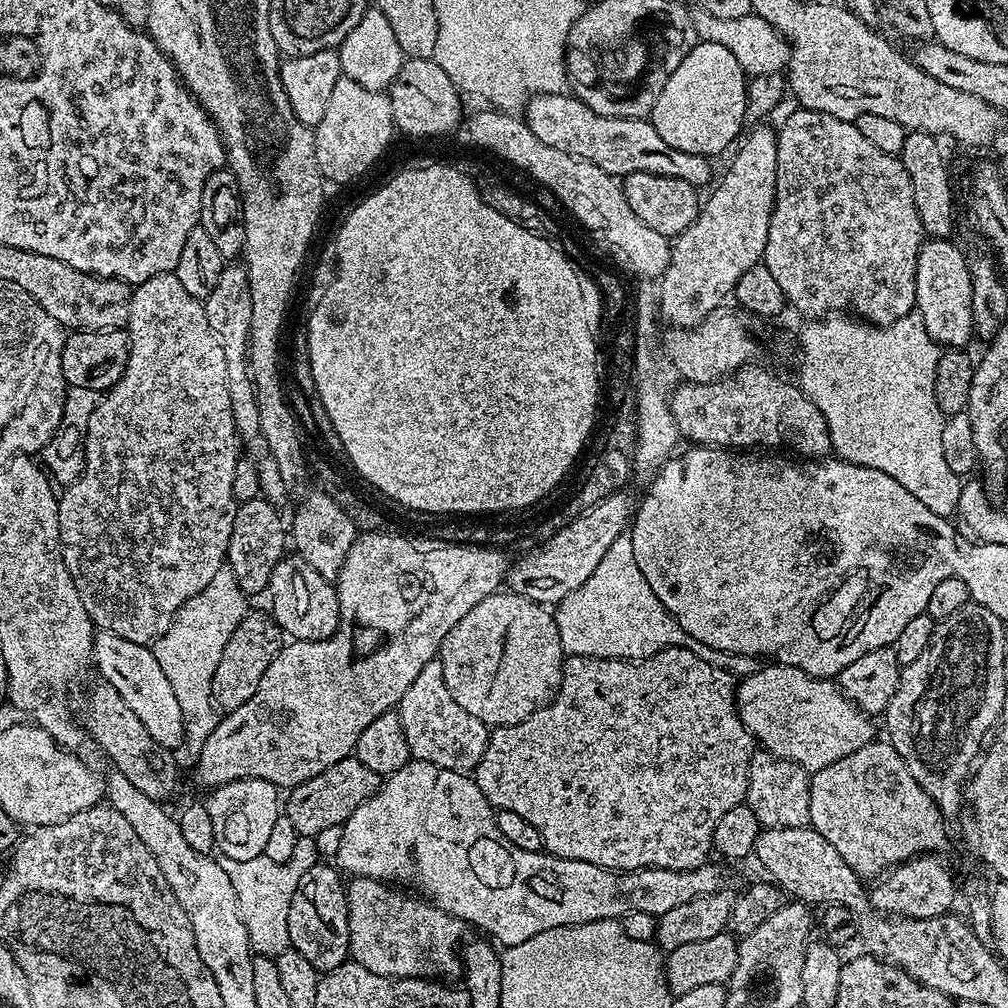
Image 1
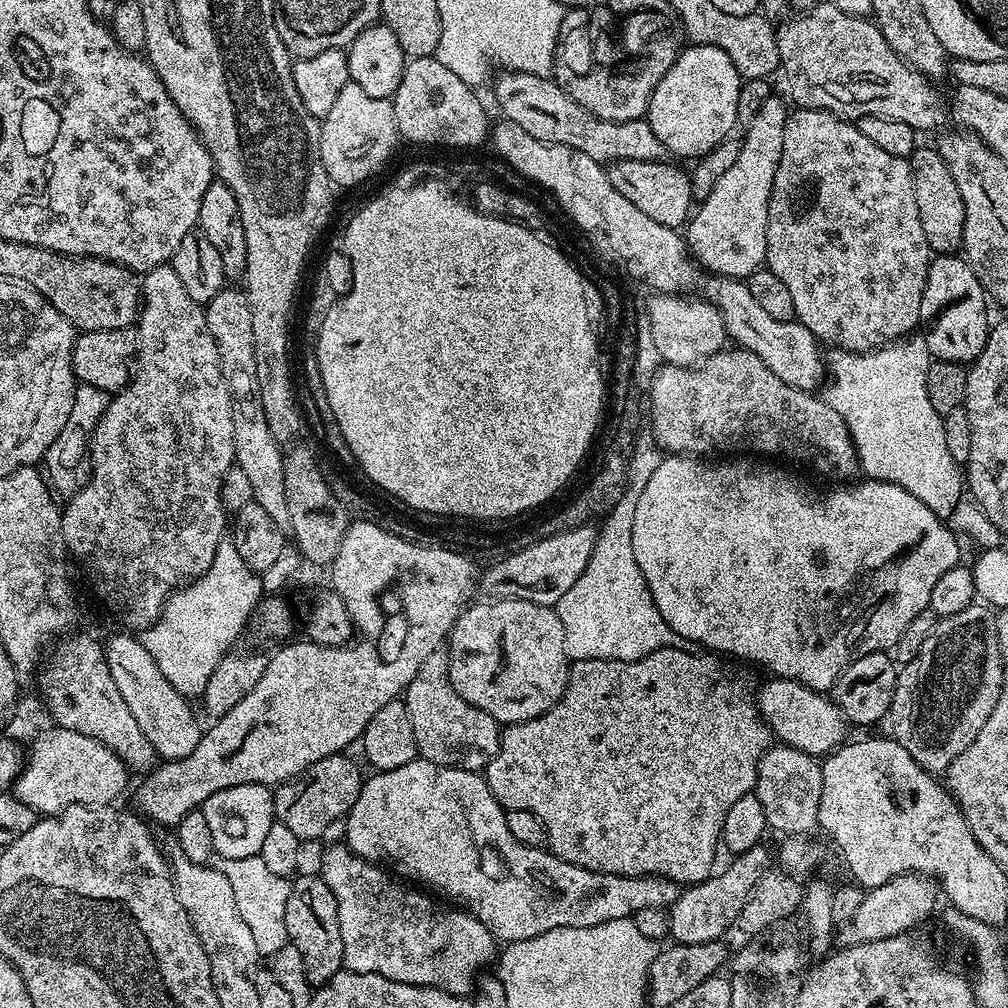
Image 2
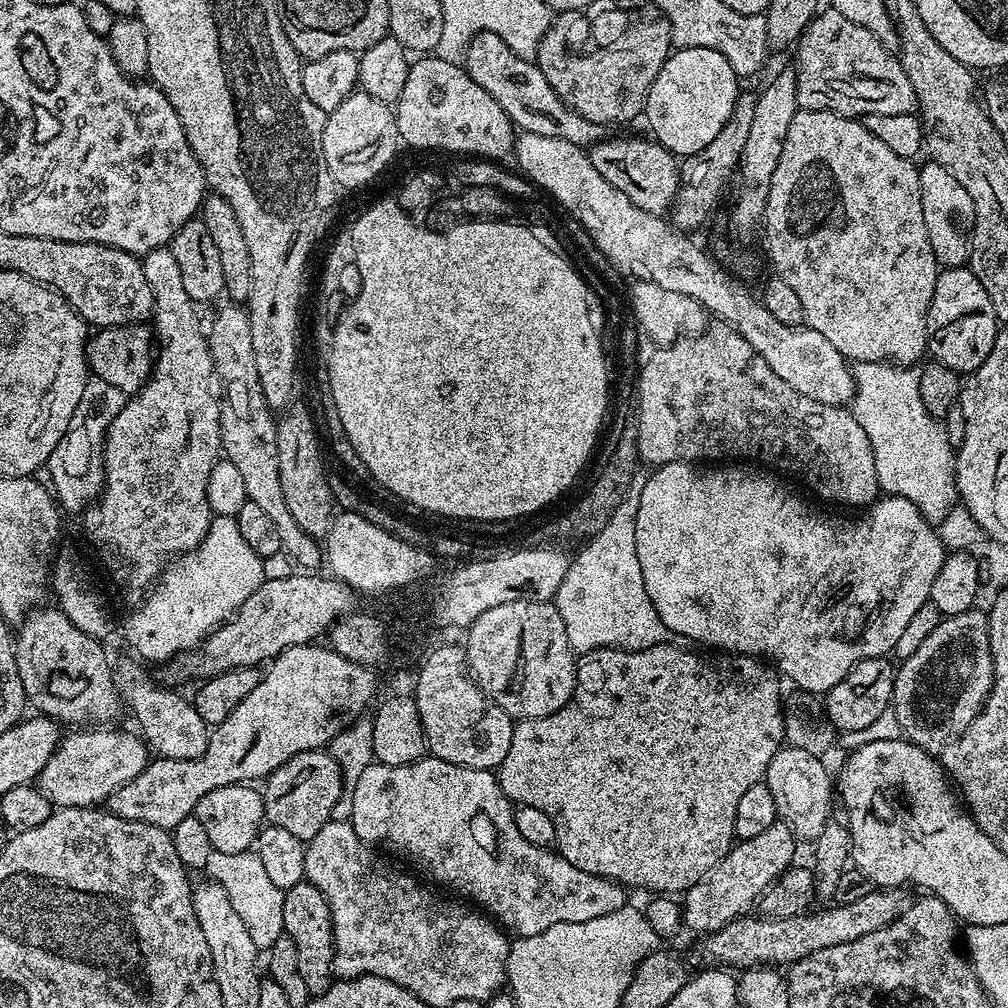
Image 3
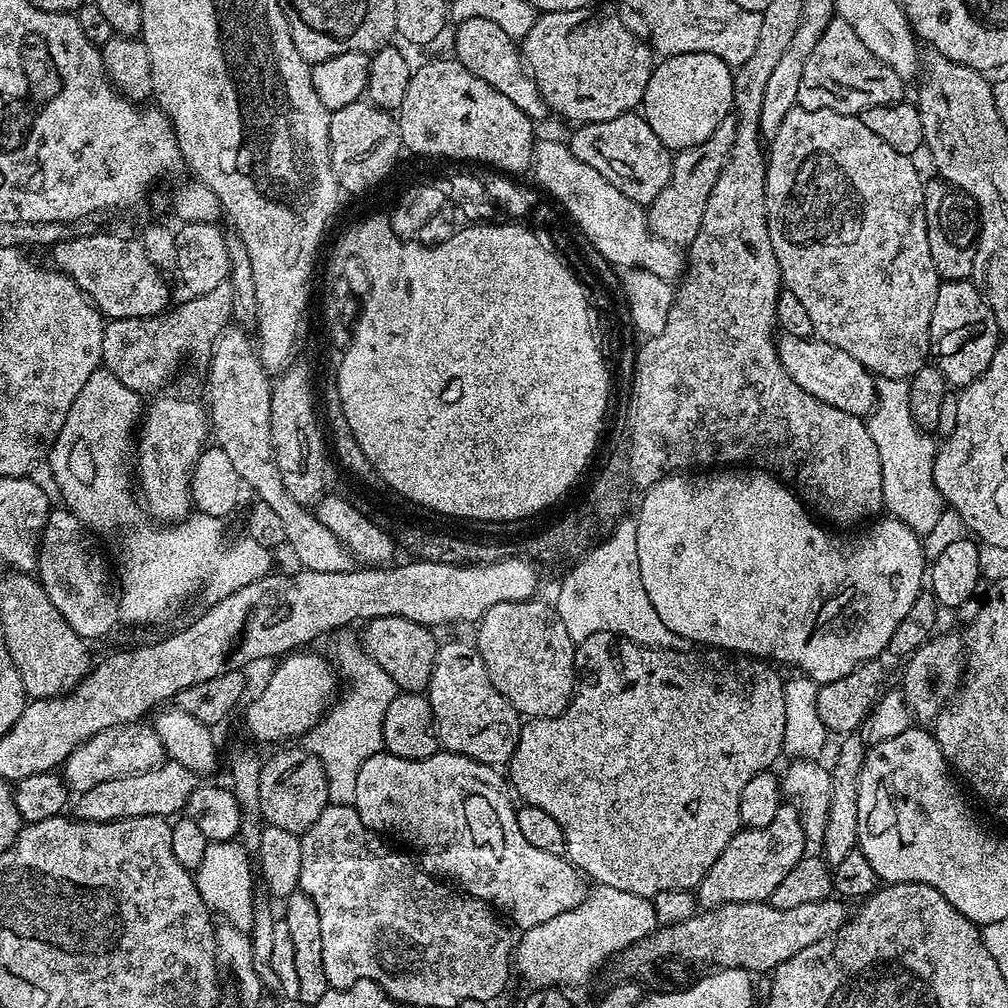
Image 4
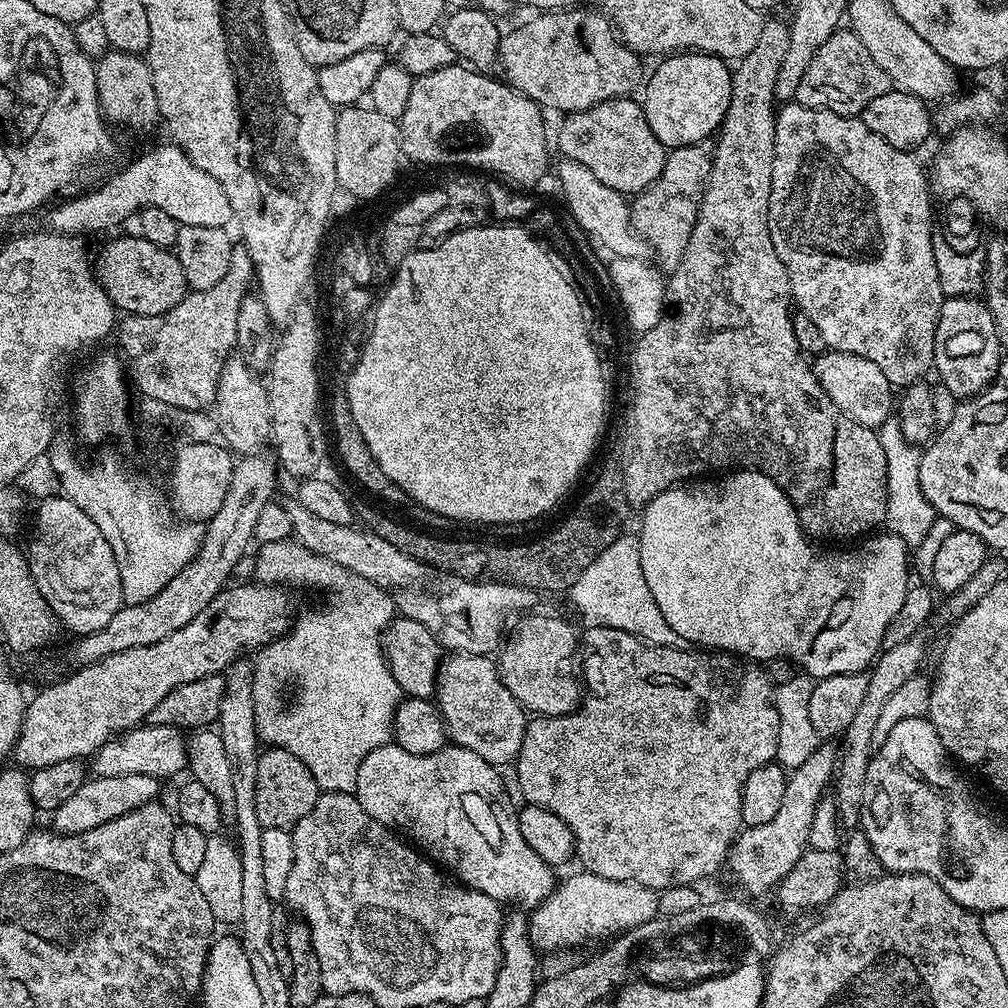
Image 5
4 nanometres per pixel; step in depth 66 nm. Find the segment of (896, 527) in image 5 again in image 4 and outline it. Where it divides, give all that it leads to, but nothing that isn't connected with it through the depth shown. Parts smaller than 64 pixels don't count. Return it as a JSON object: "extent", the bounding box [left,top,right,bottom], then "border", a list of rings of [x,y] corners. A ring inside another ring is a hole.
{"extent":[866,379,946,536],"border":[[[881,379],[877,383],[876,406],[866,423],[882,462],[882,498],[887,515],[910,526],[917,536],[928,536],[938,518],[942,518],[946,505],[934,482],[938,444],[932,441],[933,433],[920,428],[918,422],[914,422],[914,414],[910,414],[908,380]]]}

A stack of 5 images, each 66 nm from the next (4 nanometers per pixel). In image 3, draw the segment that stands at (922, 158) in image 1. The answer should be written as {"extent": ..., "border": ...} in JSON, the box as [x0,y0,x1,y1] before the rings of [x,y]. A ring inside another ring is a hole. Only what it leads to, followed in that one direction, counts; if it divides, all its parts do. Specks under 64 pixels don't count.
{"extent":[918,159,976,269],"border":[[[933,159],[927,163],[919,165],[918,186],[922,194],[922,218],[926,222],[926,234],[930,234],[934,258],[941,269],[963,268],[972,255],[972,223],[976,217],[974,202],[970,202],[970,194],[966,194],[962,182],[958,182],[946,166]]]}

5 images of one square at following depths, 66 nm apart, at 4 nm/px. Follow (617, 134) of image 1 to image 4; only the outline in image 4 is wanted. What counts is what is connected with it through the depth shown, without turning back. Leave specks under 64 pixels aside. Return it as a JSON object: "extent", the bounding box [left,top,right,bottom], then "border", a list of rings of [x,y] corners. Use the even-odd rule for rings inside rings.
{"extent":[454,18,550,122],"border":[[[466,18],[459,21],[456,27],[456,52],[454,58],[470,74],[478,74],[482,82],[490,82],[498,94],[506,94],[518,110],[525,112],[533,122],[540,122],[550,116],[548,103],[542,98],[538,86],[528,75],[528,69],[524,67],[523,59],[517,41],[502,26],[490,22],[490,18]]]}

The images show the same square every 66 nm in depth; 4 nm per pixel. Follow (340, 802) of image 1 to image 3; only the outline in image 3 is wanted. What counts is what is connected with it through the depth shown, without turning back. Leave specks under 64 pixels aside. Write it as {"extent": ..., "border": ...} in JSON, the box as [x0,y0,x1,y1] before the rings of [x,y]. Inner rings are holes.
{"extent":[262,750,346,842],"border":[[[317,750],[315,752],[303,752],[296,754],[294,758],[290,758],[290,762],[286,762],[282,766],[278,766],[278,770],[274,770],[263,781],[262,795],[264,797],[264,819],[269,825],[282,827],[290,830],[295,838],[306,842],[310,838],[314,838],[314,834],[318,834],[318,830],[322,830],[322,826],[326,826],[328,820],[333,819],[336,803],[340,800],[340,795],[346,792],[344,787],[344,775],[340,769],[340,764],[332,757],[331,751]]]}

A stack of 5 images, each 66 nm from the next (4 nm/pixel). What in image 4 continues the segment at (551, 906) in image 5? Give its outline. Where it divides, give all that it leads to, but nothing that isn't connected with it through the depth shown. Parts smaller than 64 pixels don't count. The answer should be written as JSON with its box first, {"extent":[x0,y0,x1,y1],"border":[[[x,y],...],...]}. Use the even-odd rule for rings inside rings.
{"extent":[514,886,656,989],"border":[[[596,886],[585,895],[584,901],[574,910],[566,910],[538,926],[525,928],[514,944],[514,968],[532,983],[533,989],[554,988],[564,984],[584,984],[604,963],[629,948],[635,940],[651,936],[656,931],[656,915],[651,899],[638,894],[626,894],[626,890],[614,890]]]}

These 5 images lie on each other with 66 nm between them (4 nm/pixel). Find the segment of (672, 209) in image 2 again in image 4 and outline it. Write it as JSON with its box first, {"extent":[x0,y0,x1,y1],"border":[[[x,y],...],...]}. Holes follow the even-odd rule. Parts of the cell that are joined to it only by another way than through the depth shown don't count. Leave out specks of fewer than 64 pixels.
{"extent":[566,111,673,206],"border":[[[639,111],[618,114],[618,118],[610,118],[602,122],[590,122],[579,125],[577,132],[566,140],[568,149],[578,158],[578,162],[586,162],[586,166],[594,166],[610,186],[618,186],[626,198],[630,198],[641,206],[647,206],[662,194],[666,182],[670,182],[673,153],[650,130]]]}

